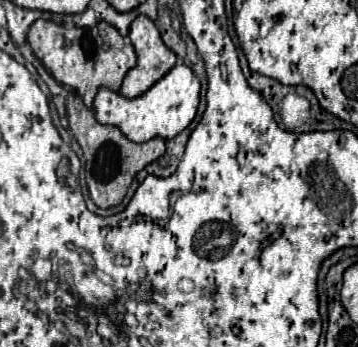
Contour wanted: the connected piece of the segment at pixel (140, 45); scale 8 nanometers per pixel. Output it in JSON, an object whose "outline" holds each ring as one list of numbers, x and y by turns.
{"outline":[[137,16,133,20,129,38,137,54,137,64,127,72,119,94,131,100,157,84,177,64,177,56,163,44,159,30,147,16]]}

